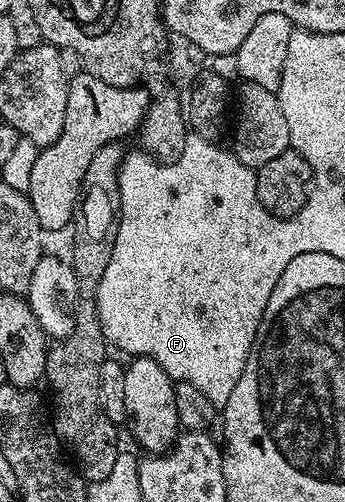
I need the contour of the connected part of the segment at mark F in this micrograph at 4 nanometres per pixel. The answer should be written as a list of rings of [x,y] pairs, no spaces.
[[[191,133],[188,134],[187,140],[183,142],[183,151],[175,156],[170,165],[160,165],[150,154],[148,154],[148,152],[142,149],[136,149],[132,155],[130,152],[130,154],[126,156],[125,162],[119,168],[119,228],[117,229],[117,237],[115,238],[115,244],[113,245],[113,253],[109,257],[109,265],[105,265],[105,277],[101,277],[101,285],[95,294],[95,304],[97,305],[97,313],[99,314],[99,320],[101,321],[103,336],[106,337],[108,344],[110,344],[114,350],[116,347],[117,350],[124,351],[124,353],[127,354],[127,357],[142,357],[144,359],[157,361],[157,365],[161,365],[161,369],[165,369],[165,373],[172,381],[175,383],[188,383],[189,385],[193,385],[193,389],[201,389],[201,393],[205,393],[205,397],[209,397],[209,401],[216,409],[222,409],[227,405],[229,393],[233,393],[233,385],[237,385],[237,381],[241,381],[241,373],[245,369],[245,361],[249,357],[251,346],[255,340],[255,334],[261,325],[261,317],[265,313],[265,305],[269,305],[269,297],[274,295],[275,286],[281,277],[281,273],[285,269],[285,265],[289,265],[289,261],[293,261],[293,257],[299,255],[295,251],[295,243],[287,243],[287,227],[295,227],[295,215],[291,215],[287,219],[276,219],[275,216],[270,215],[259,203],[259,198],[257,197],[257,185],[254,181],[247,181],[247,183],[231,183],[232,160],[229,158],[229,155],[229,160],[227,160],[226,153],[223,152],[219,146],[220,144],[218,142],[211,142],[201,138],[197,134]]]

